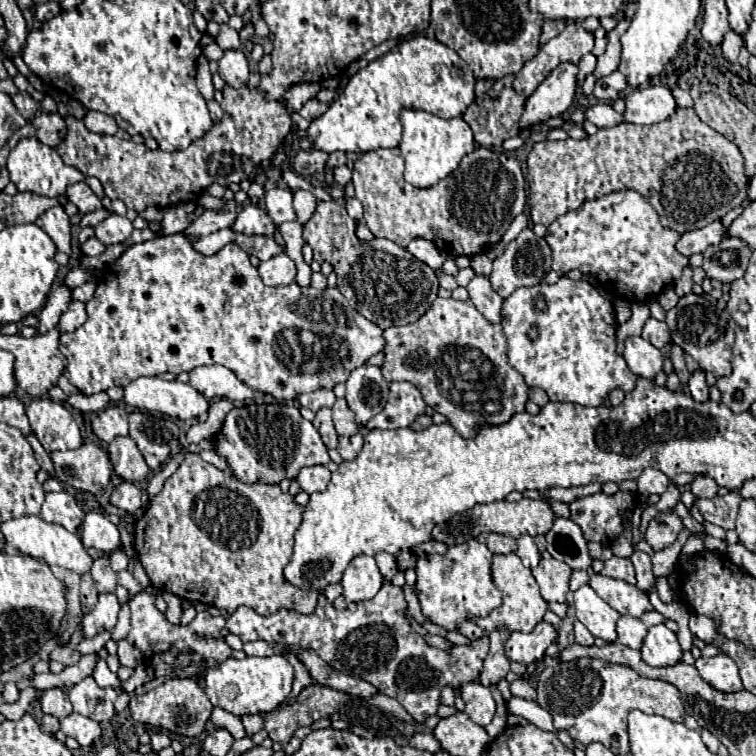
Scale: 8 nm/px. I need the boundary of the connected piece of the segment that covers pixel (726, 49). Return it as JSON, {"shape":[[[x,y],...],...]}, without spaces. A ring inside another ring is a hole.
{"shape":[[[727,31],[727,35],[723,37],[723,43],[721,43],[721,49],[723,49],[723,57],[727,61],[737,61],[739,57],[739,49],[743,45],[743,35],[737,33],[737,31]]]}

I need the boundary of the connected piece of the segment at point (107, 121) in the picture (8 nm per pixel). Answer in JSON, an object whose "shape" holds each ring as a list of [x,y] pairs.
{"shape":[[[87,111],[83,121],[85,121],[89,131],[99,133],[99,135],[115,135],[117,129],[119,129],[113,117],[109,117],[105,113],[99,113],[99,111]]]}

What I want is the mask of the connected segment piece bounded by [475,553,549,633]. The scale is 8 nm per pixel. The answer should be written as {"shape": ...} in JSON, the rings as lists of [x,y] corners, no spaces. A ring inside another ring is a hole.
{"shape":[[[517,553],[495,555],[493,557],[493,581],[499,587],[499,591],[503,591],[503,605],[499,609],[495,609],[495,613],[491,613],[491,617],[479,619],[475,623],[483,631],[487,631],[487,633],[491,633],[493,629],[499,629],[499,627],[507,627],[511,631],[521,631],[521,633],[533,631],[535,625],[543,621],[543,615],[549,609],[549,605],[541,597],[539,587],[537,587],[537,581],[533,577],[531,569],[521,563],[521,559],[519,559]]]}

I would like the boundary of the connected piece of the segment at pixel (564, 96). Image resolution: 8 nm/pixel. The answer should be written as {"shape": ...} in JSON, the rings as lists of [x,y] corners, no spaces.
{"shape":[[[563,63],[533,91],[525,103],[525,111],[519,117],[517,127],[537,127],[551,117],[559,117],[573,103],[577,91],[577,65]]]}

